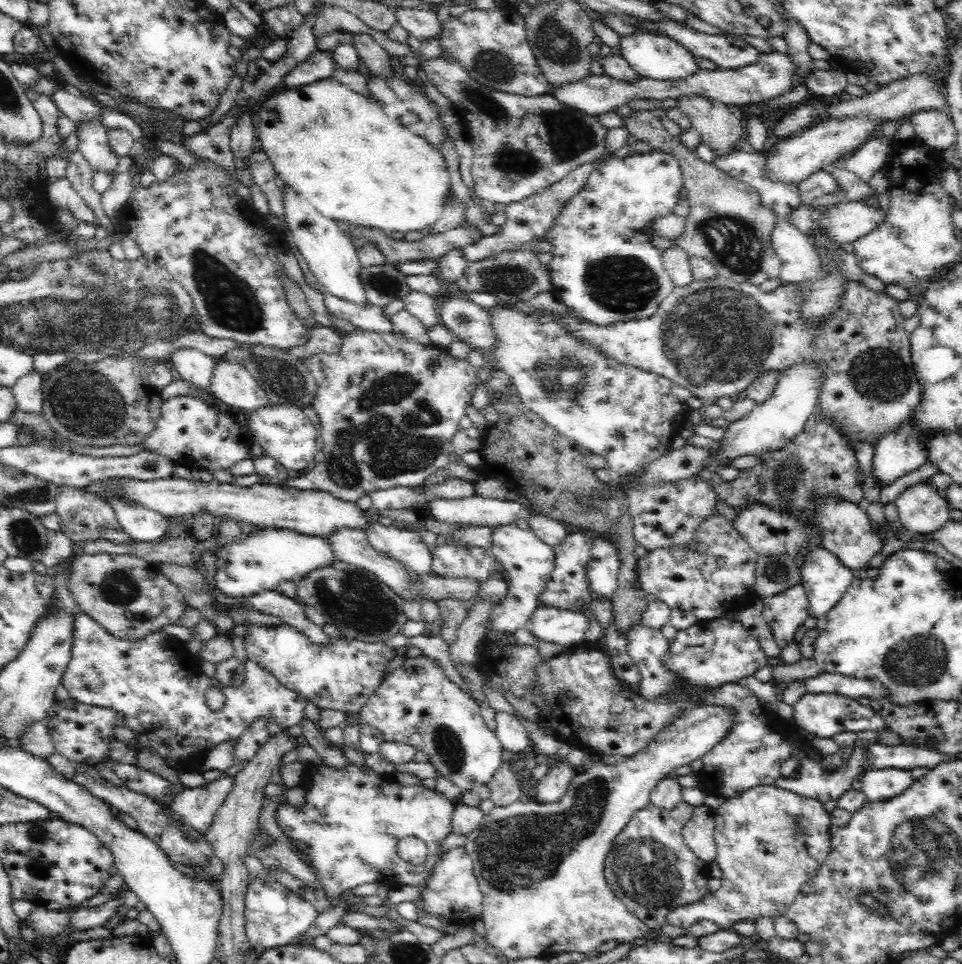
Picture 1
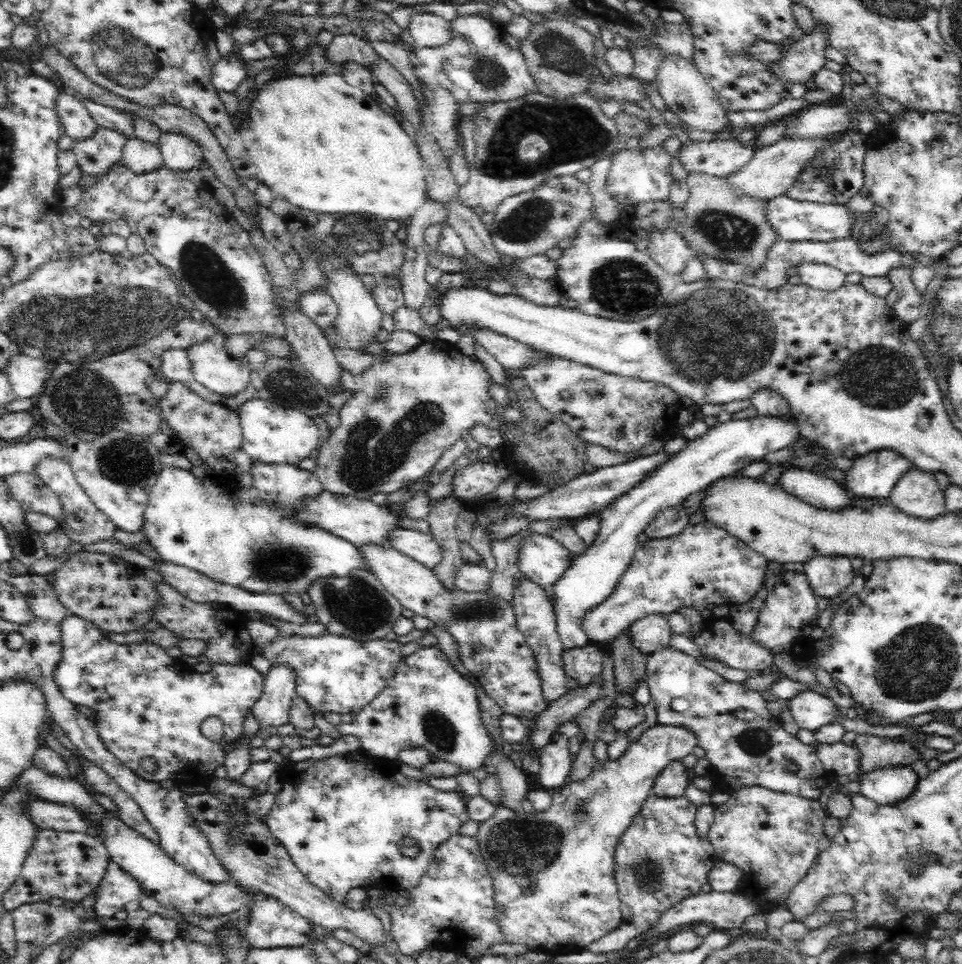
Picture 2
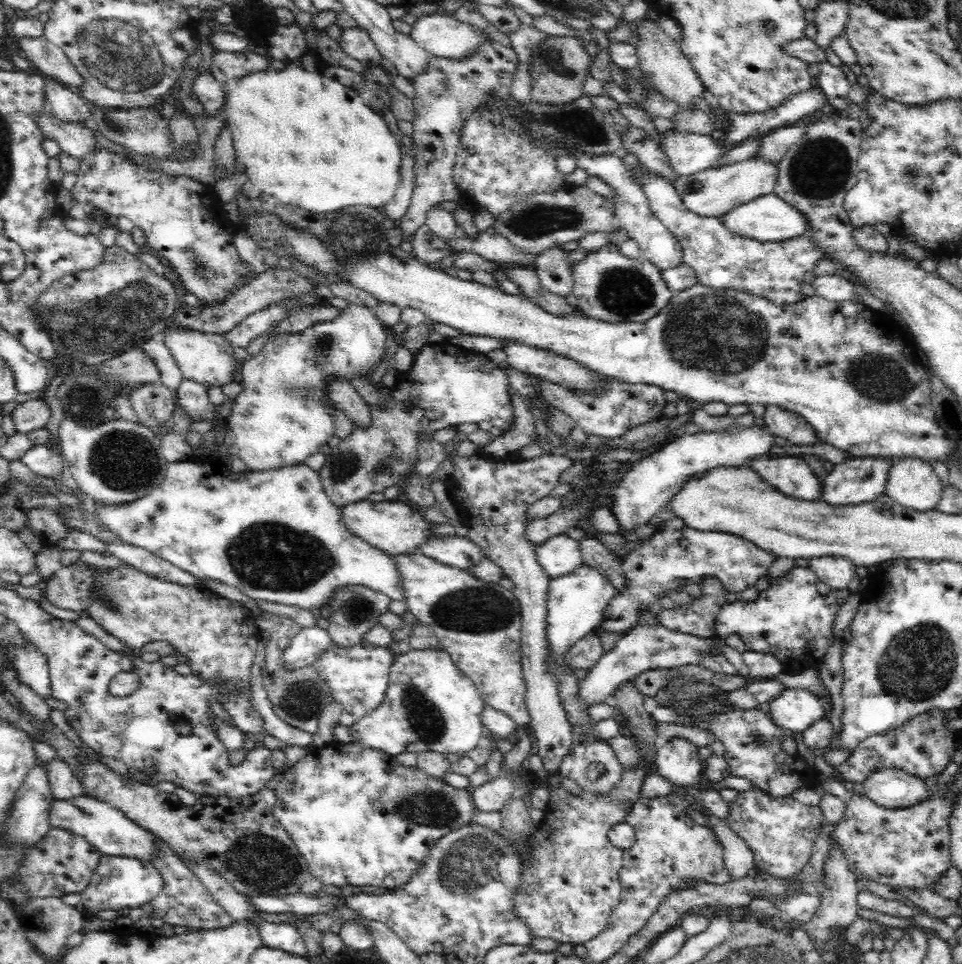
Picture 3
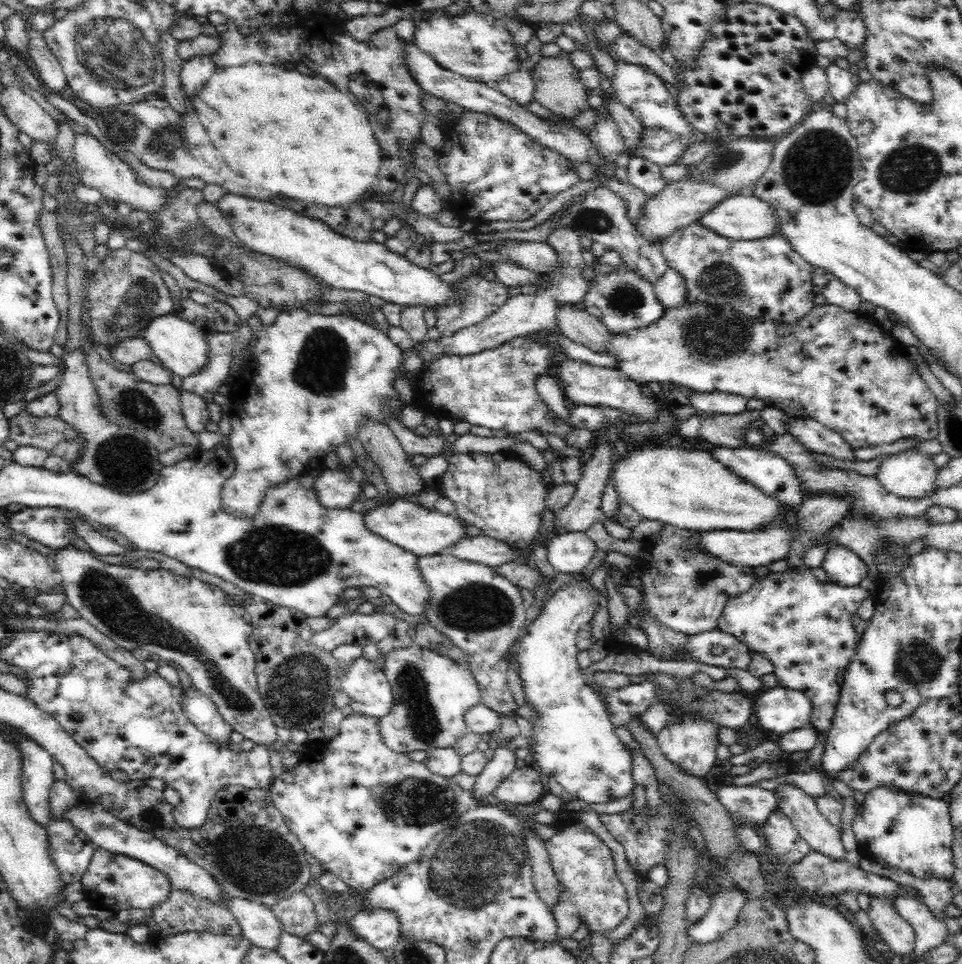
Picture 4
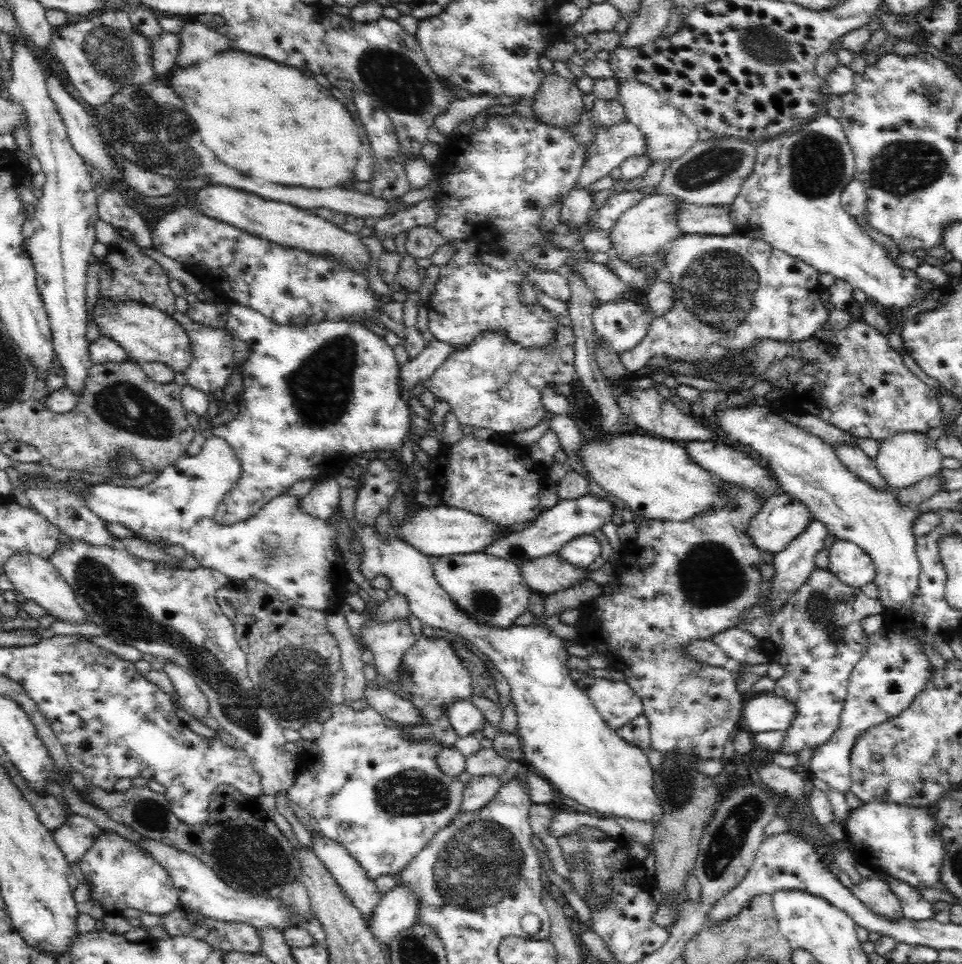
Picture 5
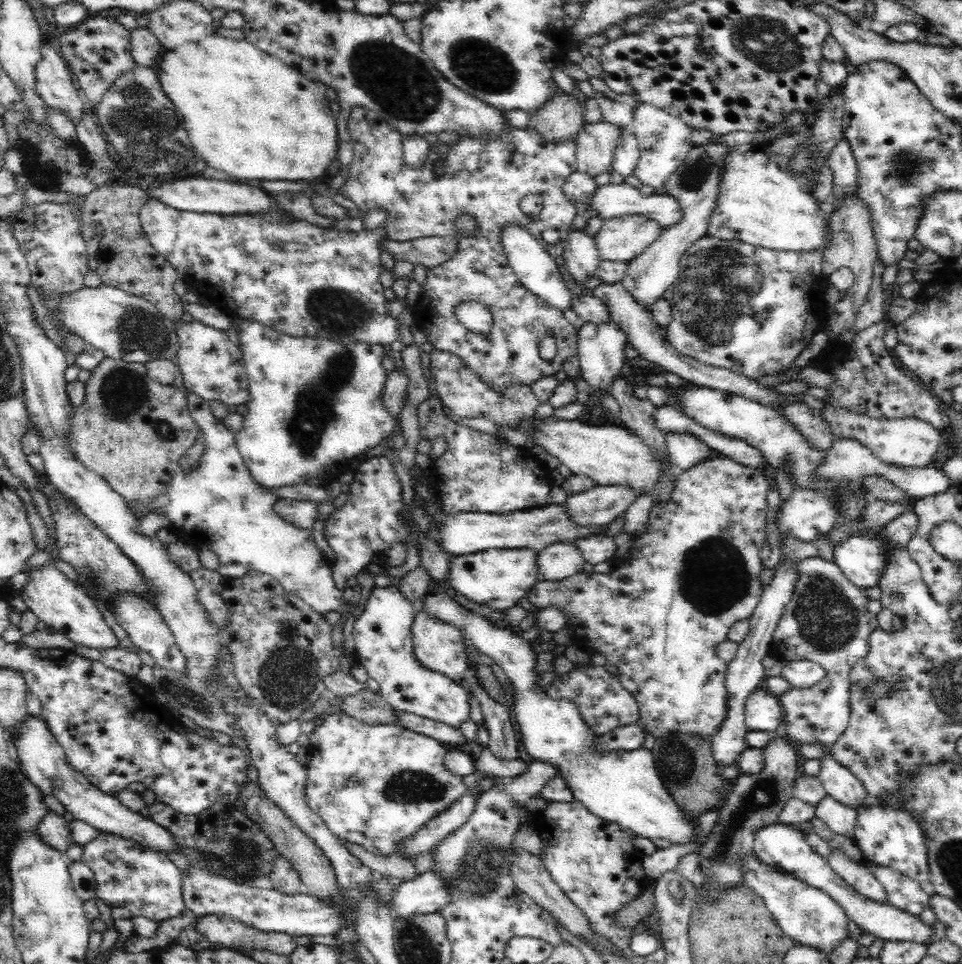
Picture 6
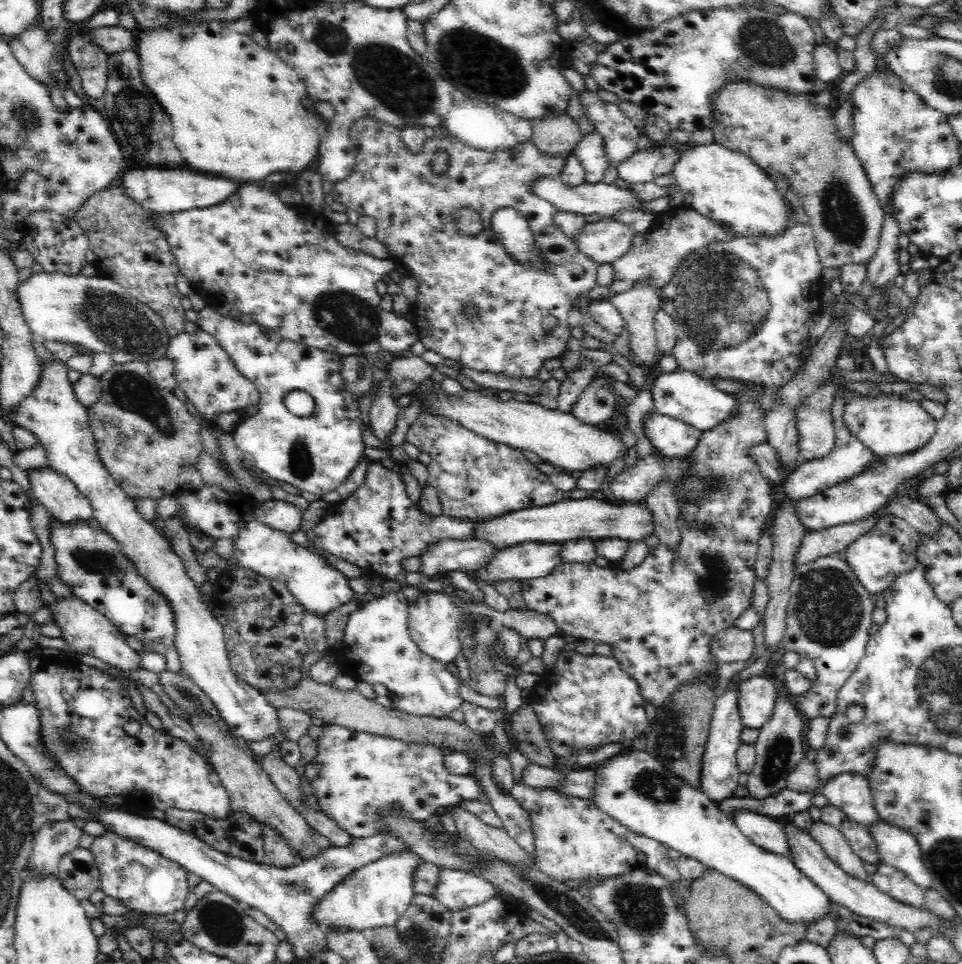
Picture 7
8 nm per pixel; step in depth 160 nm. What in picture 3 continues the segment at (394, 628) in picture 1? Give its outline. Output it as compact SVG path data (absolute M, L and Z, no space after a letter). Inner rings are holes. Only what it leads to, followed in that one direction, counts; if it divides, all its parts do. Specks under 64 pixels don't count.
M348 586L334 592L334 598L330 600L326 608L334 609L334 614L328 618L330 626L327 632L334 644L346 648L360 643L360 639L366 632L379 623L379 617L388 612L390 600L386 594L374 591L366 586Z

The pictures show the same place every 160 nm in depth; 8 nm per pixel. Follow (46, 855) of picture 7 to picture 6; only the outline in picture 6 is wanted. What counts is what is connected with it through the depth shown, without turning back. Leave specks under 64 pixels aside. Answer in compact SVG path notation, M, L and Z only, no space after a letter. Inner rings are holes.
M48 810L39 822L36 833L41 837L41 841L46 843L54 850L66 854L71 844L71 827L70 822Z

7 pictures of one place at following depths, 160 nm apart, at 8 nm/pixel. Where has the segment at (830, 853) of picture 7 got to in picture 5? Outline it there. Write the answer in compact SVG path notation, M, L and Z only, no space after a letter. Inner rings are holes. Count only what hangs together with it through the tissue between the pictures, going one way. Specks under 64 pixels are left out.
M860 876L859 882L852 885L851 891L866 908L882 918L896 920L896 918L903 916L898 897L881 877L866 878Z

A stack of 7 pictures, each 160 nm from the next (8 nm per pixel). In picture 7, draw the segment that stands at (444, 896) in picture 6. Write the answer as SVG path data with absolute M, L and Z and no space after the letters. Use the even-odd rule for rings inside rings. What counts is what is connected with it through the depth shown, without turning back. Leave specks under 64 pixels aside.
M442 869L433 897L448 910L466 910L467 907L478 906L478 903L498 897L498 889L476 875Z

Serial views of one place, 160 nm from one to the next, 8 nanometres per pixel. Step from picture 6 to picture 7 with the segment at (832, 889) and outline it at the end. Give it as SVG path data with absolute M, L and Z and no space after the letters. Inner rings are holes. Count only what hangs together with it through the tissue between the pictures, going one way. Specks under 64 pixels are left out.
M737 809L729 814L735 826L760 849L790 859L786 834L778 819L764 816L746 809Z

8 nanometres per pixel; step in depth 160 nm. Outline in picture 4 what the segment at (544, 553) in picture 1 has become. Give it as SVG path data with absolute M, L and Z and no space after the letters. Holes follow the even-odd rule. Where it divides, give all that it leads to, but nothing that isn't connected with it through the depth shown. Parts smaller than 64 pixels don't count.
M586 531L562 533L552 539L547 550L554 572L572 575L588 570L600 554Z

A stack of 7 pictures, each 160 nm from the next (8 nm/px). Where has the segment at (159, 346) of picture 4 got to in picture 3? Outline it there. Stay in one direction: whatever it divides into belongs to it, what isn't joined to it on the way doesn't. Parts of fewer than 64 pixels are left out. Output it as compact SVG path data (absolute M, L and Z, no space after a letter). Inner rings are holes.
M171 323L159 333L158 338L174 357L184 379L193 380L209 387L232 383L234 348L230 347L229 341L224 335L200 332L187 326Z

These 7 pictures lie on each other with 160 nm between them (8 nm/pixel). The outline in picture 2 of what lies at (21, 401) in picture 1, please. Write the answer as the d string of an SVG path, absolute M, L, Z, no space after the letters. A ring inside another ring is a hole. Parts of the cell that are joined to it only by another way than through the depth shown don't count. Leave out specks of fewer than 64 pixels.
M18 352L9 359L5 373L16 398L37 399L42 394L50 366L47 357L34 358Z

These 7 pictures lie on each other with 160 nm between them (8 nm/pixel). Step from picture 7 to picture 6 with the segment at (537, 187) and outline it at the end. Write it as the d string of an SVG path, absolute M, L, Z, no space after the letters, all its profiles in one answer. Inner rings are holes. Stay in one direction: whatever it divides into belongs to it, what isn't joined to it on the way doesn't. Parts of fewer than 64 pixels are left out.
M624 182L609 183L604 186L595 186L592 191L592 199L584 211L596 211L596 215L604 222L609 219L622 217L625 215L644 215L648 219L653 219L662 227L669 227L682 219L682 212L676 198L666 192L658 191L652 196L644 196L637 187L633 187Z

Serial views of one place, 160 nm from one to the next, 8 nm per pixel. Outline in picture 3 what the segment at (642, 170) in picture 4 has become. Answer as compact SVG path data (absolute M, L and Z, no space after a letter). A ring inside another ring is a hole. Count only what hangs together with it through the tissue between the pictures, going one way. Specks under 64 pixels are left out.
M650 170L646 173L644 184L641 187L652 213L676 237L678 246L682 249L682 262L694 270L696 282L702 286L713 287L716 290L744 291L750 295L756 295L756 297L764 296L770 302L793 305L806 297L801 285L804 284L804 274L812 271L818 260L829 257L812 239L804 236L789 238L782 242L758 242L754 239L747 239L745 236L735 235L724 226L721 218L704 218L689 212L682 204L681 195L677 193L673 182L660 176L657 172Z

